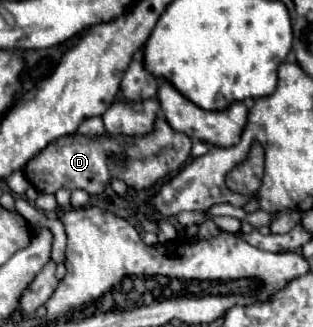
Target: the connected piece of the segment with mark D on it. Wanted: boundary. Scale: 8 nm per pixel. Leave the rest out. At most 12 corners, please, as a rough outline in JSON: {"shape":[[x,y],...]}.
{"shape":[[71,134],[23,172],[45,194],[143,190],[179,170],[191,138]]}

